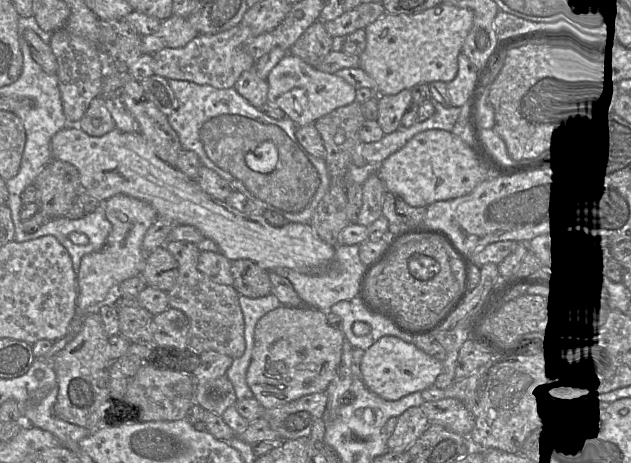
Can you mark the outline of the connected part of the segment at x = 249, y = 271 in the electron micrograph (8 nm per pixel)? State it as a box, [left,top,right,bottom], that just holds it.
[231,259,271,298]

